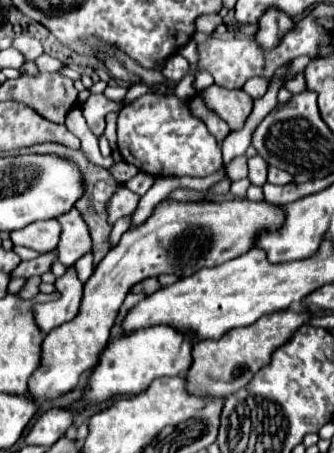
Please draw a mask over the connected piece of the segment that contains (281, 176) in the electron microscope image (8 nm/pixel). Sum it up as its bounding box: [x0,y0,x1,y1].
[268,166,292,184]

